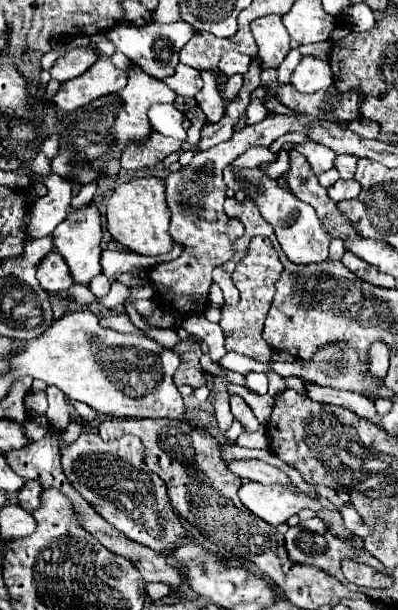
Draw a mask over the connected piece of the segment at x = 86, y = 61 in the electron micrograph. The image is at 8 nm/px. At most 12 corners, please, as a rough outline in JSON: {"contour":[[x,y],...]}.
{"contour":[[90,43],[58,57],[52,79],[68,81],[90,69],[100,51]]}

